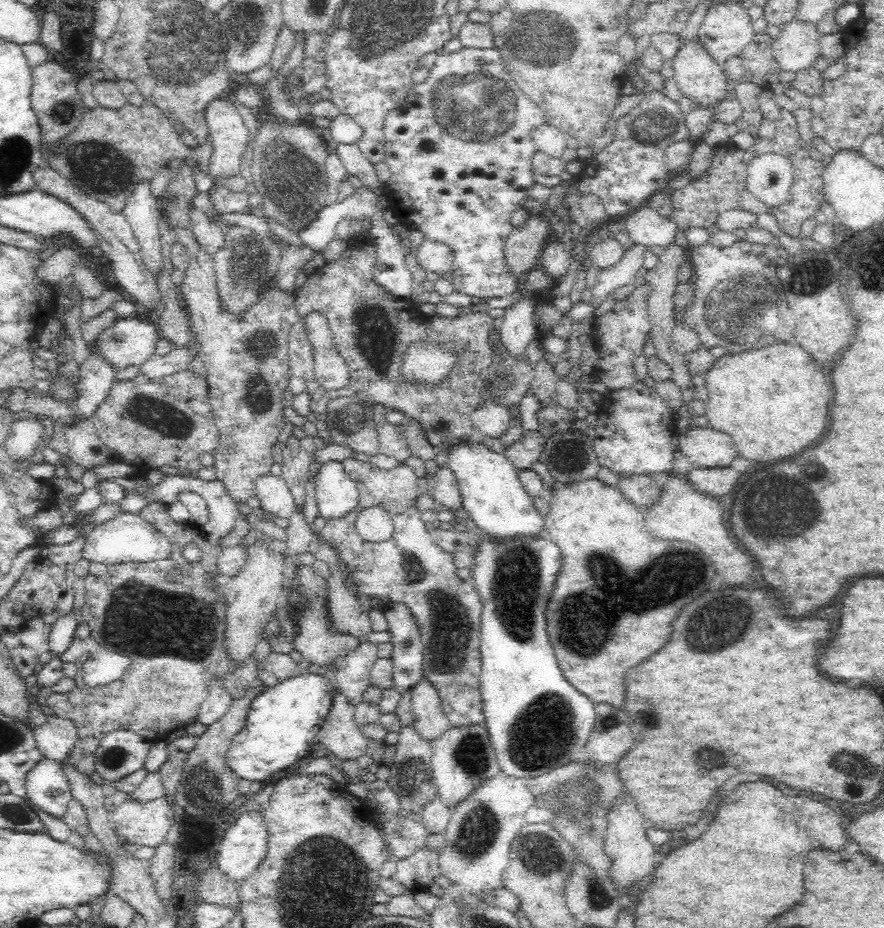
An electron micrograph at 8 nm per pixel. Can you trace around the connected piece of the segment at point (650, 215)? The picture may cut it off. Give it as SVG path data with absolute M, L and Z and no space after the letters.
M647 205L640 206L637 209L633 209L630 213L627 213L626 218L624 217L619 227L632 238L634 245L651 249L653 246L658 246L658 248L663 249L670 247L676 242L676 236L678 236L679 231L679 228L671 218L664 218L662 215L659 215L656 210Z

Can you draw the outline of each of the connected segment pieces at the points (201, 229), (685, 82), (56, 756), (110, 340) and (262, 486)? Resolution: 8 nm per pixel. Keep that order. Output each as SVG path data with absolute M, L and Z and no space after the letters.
M192 200L187 206L191 224L191 232L200 250L206 255L214 256L225 244L225 231L214 222L209 222L208 217L194 207Z
M697 39L682 44L670 66L681 98L686 98L693 110L708 110L724 98L722 66L712 63Z
M54 714L46 715L46 722L32 728L39 750L50 760L66 760L78 738L72 721Z
M137 317L117 318L110 326L104 328L92 342L87 342L86 354L88 354L88 357L99 358L101 362L116 373L120 370L126 370L130 366L140 366L154 354L159 340L160 335L152 322L140 320Z
M269 474L263 479L258 479L256 484L256 494L260 500L260 507L268 515L288 520L295 512L292 494L288 490L284 479L279 476Z

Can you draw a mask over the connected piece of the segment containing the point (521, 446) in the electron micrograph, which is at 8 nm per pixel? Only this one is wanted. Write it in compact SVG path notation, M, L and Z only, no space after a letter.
M538 431L525 432L522 438L505 449L506 460L516 469L530 469L534 462L538 462L540 455L546 448L546 438Z

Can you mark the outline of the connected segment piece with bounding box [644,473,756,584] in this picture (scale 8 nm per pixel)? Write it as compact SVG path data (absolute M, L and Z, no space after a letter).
M675 473L666 476L662 498L656 506L644 511L646 524L654 536L660 540L676 540L676 542L692 542L700 546L714 561L714 566L722 578L726 578L730 584L744 584L756 570L754 560L730 538L730 526L724 518L724 510L720 504L707 495L699 493L691 484L687 484L685 478Z

